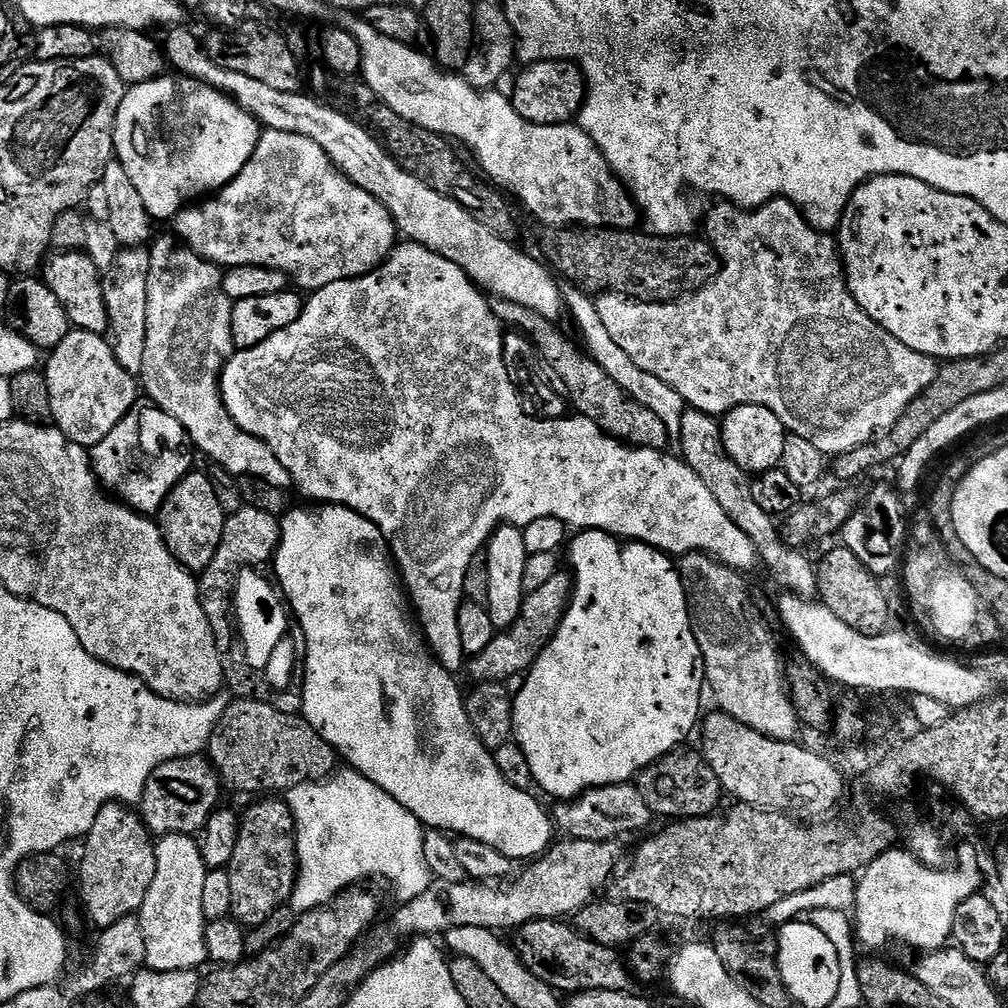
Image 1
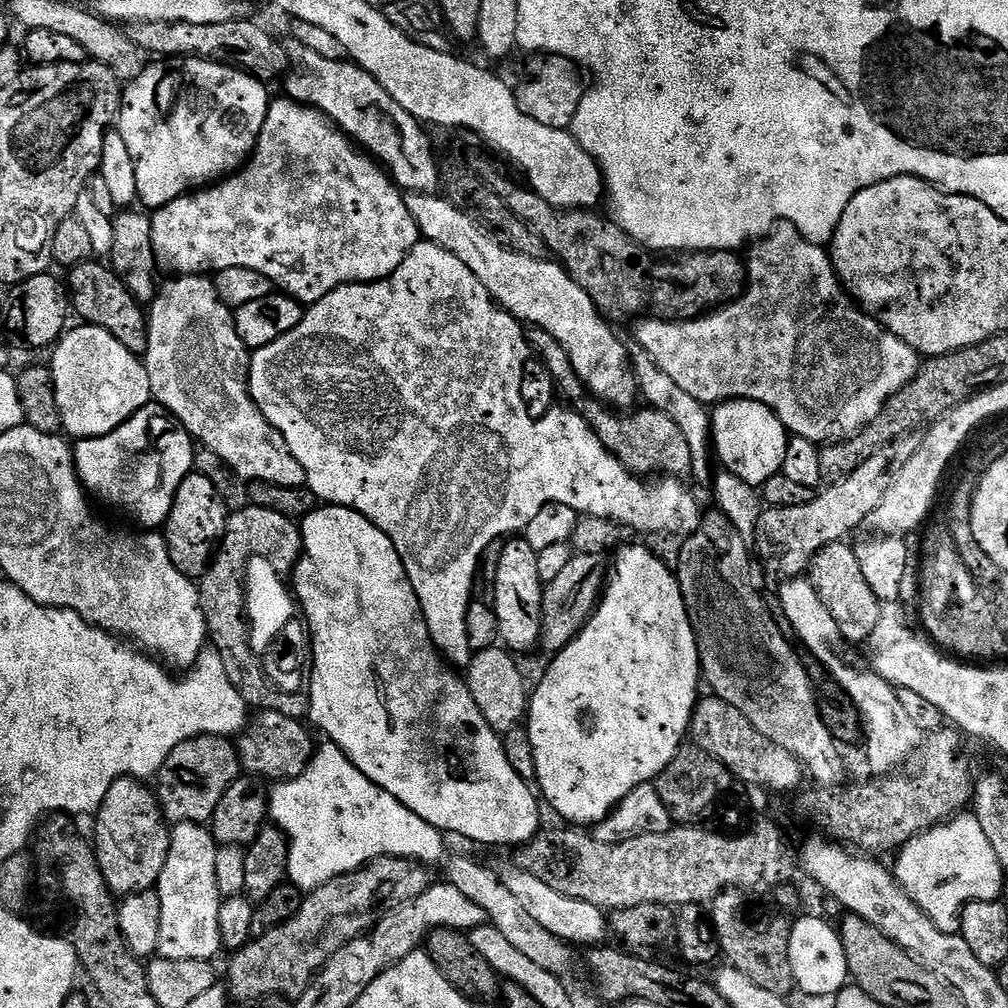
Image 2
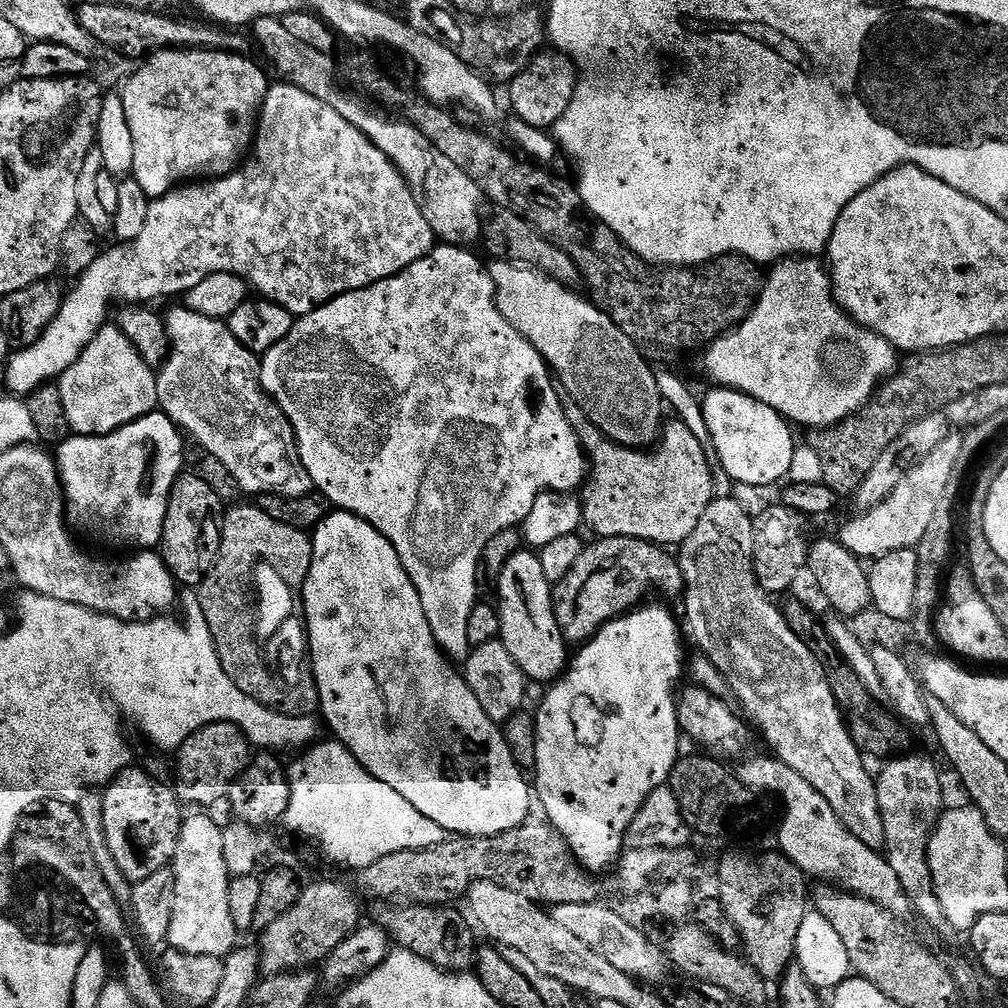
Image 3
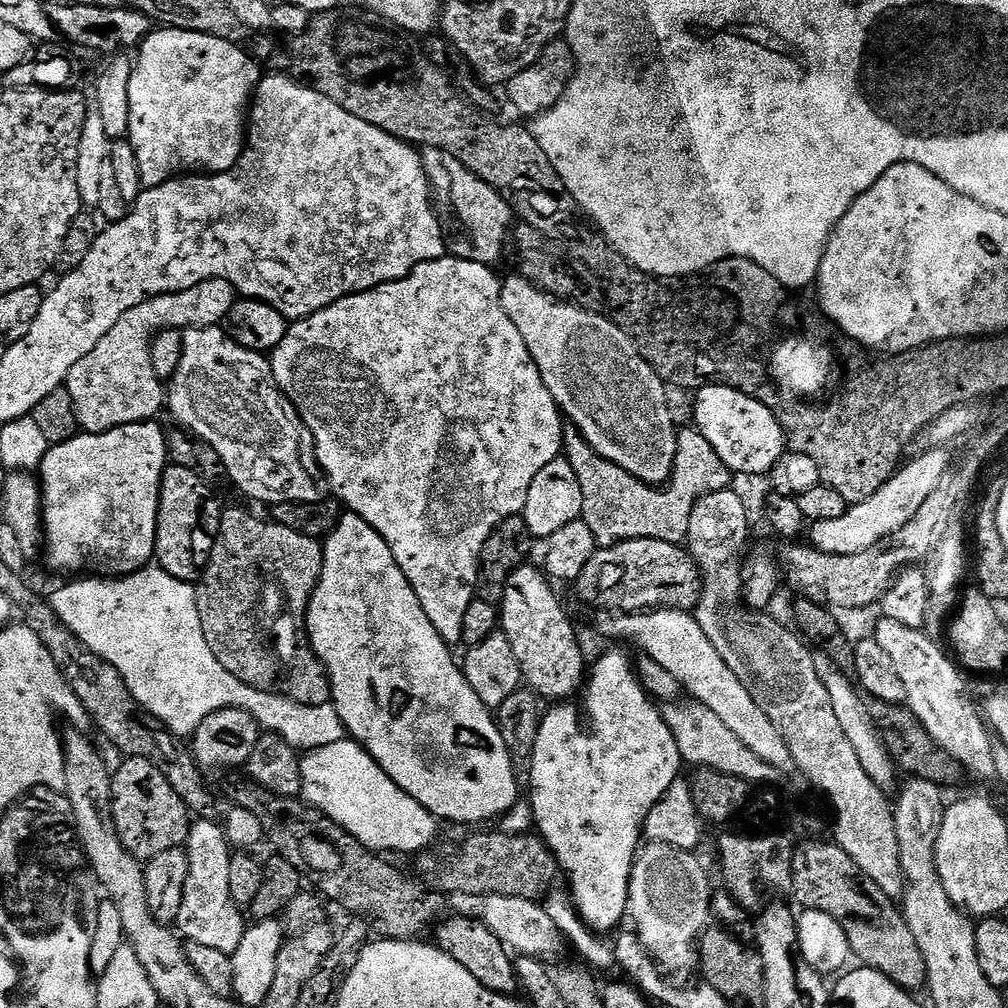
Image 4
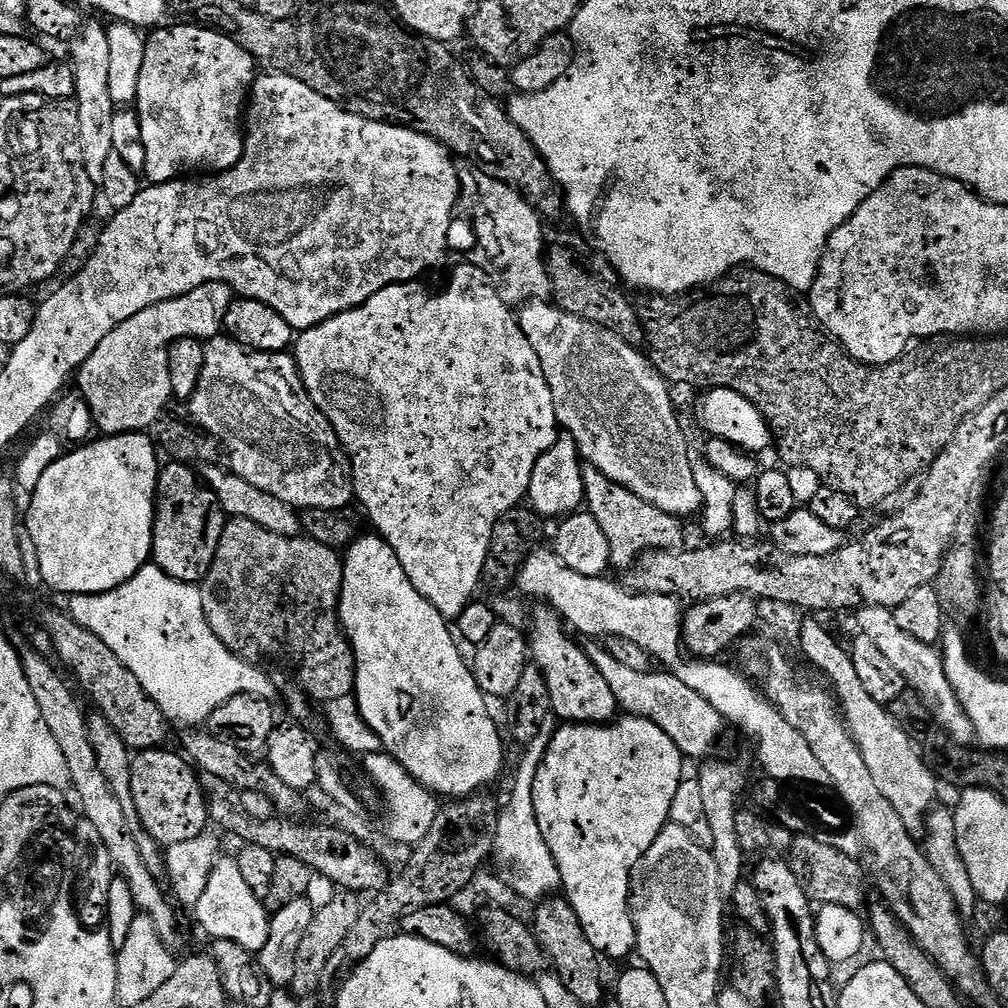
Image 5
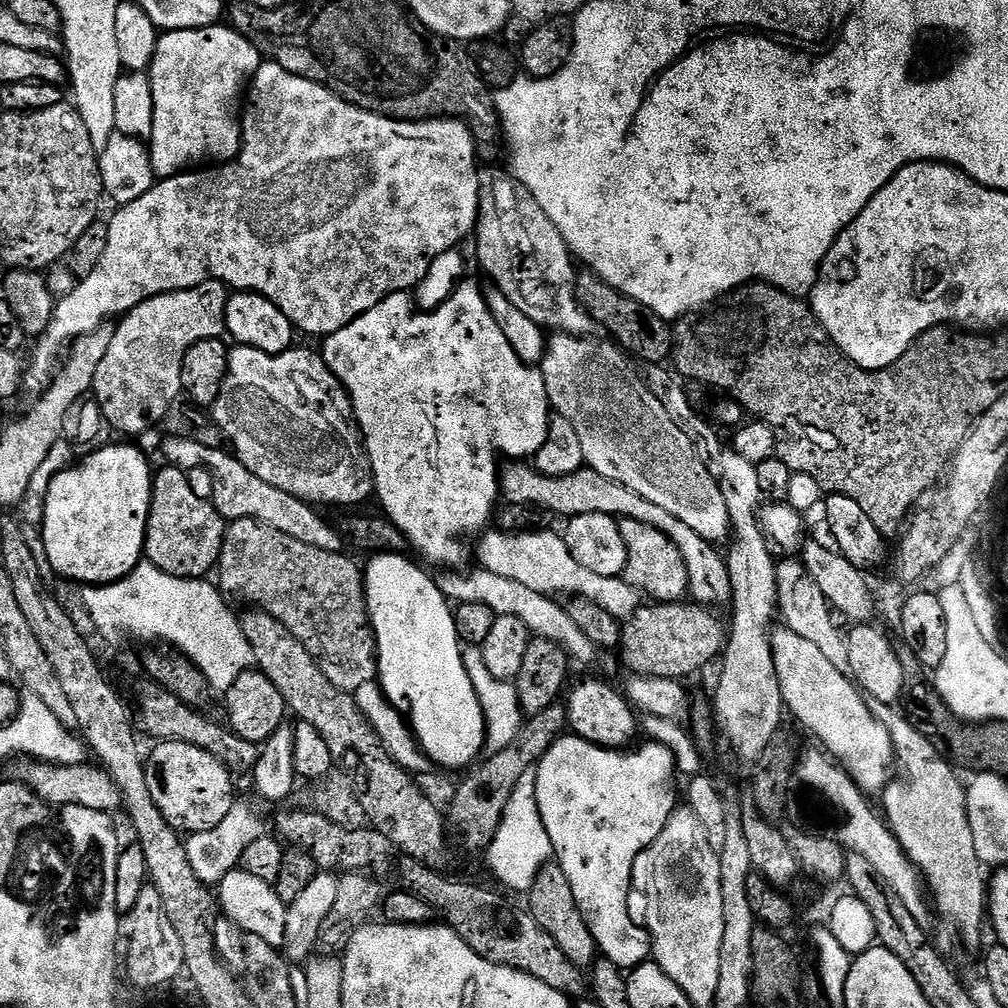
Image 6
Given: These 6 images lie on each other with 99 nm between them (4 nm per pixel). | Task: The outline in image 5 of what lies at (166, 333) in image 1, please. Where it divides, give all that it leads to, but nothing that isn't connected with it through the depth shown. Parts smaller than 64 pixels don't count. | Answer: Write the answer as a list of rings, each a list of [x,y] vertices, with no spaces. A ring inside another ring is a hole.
[[[227,334],[213,336],[204,344],[204,365],[190,407],[191,419],[211,436],[219,438],[227,455],[232,455],[231,471],[246,478],[250,486],[258,486],[258,490],[282,498],[282,502],[297,510],[338,510],[353,503],[352,461],[340,445],[332,423],[308,397],[295,355],[287,351],[249,351]]]

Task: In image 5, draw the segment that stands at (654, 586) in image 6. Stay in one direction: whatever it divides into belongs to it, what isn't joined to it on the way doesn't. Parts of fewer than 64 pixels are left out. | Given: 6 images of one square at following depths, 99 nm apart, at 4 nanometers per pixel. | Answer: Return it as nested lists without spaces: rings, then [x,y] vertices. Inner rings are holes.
[[[591,466],[584,470],[584,499],[586,511],[598,518],[598,526],[602,526],[606,540],[610,542],[613,569],[631,568],[644,552],[675,552],[685,547],[684,528],[680,525],[683,523],[677,517],[658,510],[658,506],[638,498],[638,494],[626,490],[626,486],[606,478],[606,474]]]

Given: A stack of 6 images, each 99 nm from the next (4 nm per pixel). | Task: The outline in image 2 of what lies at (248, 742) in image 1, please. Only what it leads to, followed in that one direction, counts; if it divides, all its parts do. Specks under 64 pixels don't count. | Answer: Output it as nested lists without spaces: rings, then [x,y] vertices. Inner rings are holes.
[[[257,711],[238,736],[241,769],[249,777],[259,778],[264,782],[283,782],[298,778],[298,774],[306,770],[314,755],[312,736],[304,726],[299,720],[286,718],[286,714]]]

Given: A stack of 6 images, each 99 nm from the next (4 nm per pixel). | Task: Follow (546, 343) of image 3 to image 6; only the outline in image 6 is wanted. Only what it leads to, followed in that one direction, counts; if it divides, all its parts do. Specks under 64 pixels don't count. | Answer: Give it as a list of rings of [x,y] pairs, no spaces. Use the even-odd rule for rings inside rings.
[[[553,335],[547,341],[544,359],[539,365],[540,373],[546,382],[549,405],[577,431],[585,465],[602,474],[602,478],[610,478],[634,490],[634,494],[654,502],[654,506],[670,510],[674,518],[682,518],[682,522],[686,522],[690,530],[702,534],[702,538],[713,542],[727,541],[732,523],[726,510],[726,498],[722,498],[719,479],[712,476],[698,460],[690,438],[674,426],[673,419],[666,414],[662,402],[659,402],[650,390],[643,373],[638,368],[636,370],[637,365],[631,357],[613,341],[596,339],[587,336]]]

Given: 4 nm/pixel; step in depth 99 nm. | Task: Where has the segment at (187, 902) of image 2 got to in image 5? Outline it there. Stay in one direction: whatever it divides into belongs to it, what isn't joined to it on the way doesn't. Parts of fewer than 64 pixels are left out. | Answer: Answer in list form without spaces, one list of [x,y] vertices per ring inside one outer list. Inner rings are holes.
[[[217,859],[214,870],[210,874],[210,882],[206,882],[206,890],[202,898],[198,898],[194,915],[198,923],[204,927],[206,935],[213,941],[228,939],[249,954],[258,954],[262,946],[266,946],[270,934],[270,913],[264,907],[261,897],[246,886],[242,873],[238,871],[235,859]]]

